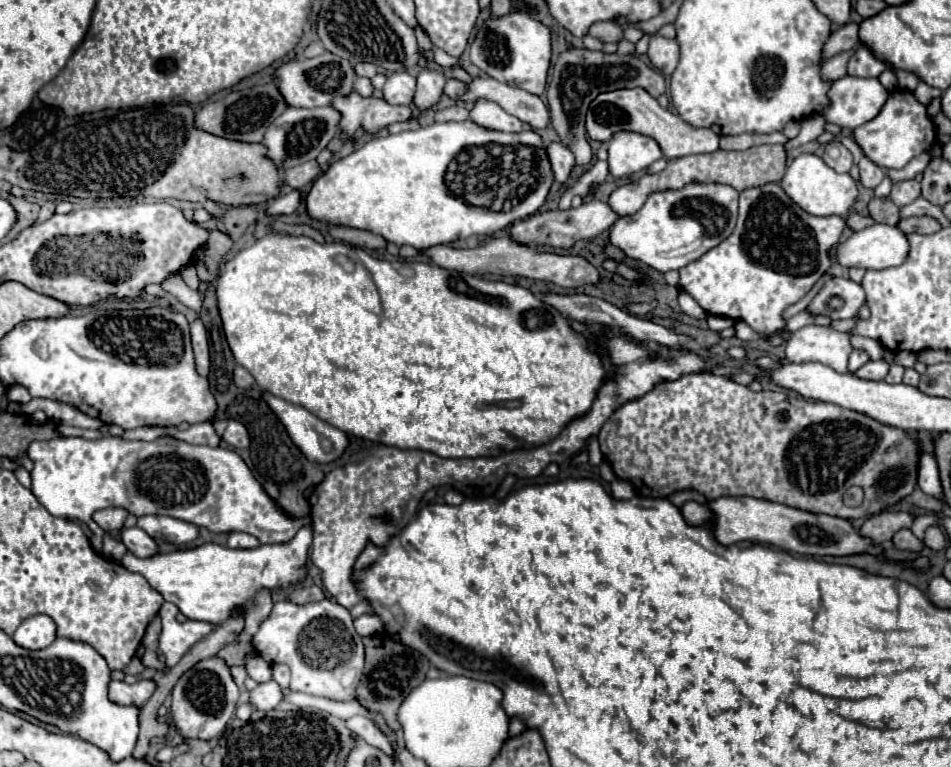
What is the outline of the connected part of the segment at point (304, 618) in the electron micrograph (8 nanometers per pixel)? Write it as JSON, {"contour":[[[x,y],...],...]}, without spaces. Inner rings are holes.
{"contour":[[[324,599],[304,605],[278,601],[272,607],[270,617],[260,625],[252,643],[258,655],[270,665],[286,663],[290,667],[292,691],[334,701],[356,701],[356,687],[362,679],[366,649],[362,637],[354,629],[350,611],[336,601]]]}

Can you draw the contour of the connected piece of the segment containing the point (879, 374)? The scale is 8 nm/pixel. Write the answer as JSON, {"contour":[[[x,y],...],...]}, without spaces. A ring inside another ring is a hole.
{"contour":[[[878,359],[878,361],[868,361],[866,365],[862,365],[854,375],[860,379],[870,379],[870,381],[882,381],[888,373],[888,363]]]}

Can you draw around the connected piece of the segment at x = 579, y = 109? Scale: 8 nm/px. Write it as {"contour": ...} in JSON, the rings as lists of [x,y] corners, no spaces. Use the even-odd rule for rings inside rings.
{"contour":[[[568,49],[558,57],[546,95],[548,95],[552,125],[560,135],[562,143],[574,153],[578,165],[588,165],[592,161],[592,149],[586,141],[586,127],[584,127],[584,115],[588,103],[606,89],[630,89],[630,87],[642,87],[652,97],[658,97],[666,91],[666,81],[662,73],[648,67],[638,55]]]}

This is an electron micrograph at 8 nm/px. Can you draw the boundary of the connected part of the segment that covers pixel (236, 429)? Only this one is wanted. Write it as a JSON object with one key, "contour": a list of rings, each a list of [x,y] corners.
{"contour":[[[230,421],[224,435],[222,435],[222,441],[226,441],[228,445],[236,447],[236,449],[246,449],[250,445],[250,437],[248,437],[248,431],[242,423],[238,421]]]}

